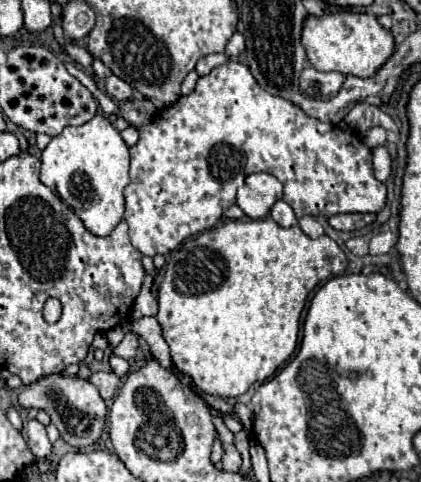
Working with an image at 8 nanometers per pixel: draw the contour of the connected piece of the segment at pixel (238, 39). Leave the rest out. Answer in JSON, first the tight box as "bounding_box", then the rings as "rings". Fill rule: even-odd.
{"bounding_box":[226,33,244,57],"rings":[[[234,33],[232,39],[226,43],[226,57],[238,57],[244,51],[244,37],[240,33]]]}

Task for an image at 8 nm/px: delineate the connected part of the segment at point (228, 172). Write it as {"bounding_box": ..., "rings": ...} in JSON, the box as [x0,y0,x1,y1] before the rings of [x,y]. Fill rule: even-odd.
{"bounding_box":[124,61,386,257],"rings":[[[226,61],[224,65],[212,69],[210,75],[200,77],[198,83],[196,83],[196,89],[190,95],[180,97],[172,107],[160,111],[152,123],[142,125],[138,131],[140,131],[140,141],[130,149],[130,185],[124,191],[124,199],[126,199],[124,219],[126,219],[128,227],[130,227],[130,241],[142,255],[150,255],[150,257],[154,257],[158,253],[166,255],[172,249],[176,249],[186,237],[202,233],[202,231],[214,227],[216,221],[222,217],[222,213],[230,205],[236,203],[236,189],[244,183],[244,179],[250,173],[256,173],[256,171],[272,173],[282,181],[282,185],[284,185],[284,201],[296,211],[298,219],[306,217],[306,215],[332,217],[332,215],[338,215],[338,213],[378,213],[386,205],[386,185],[380,183],[374,177],[372,149],[362,143],[362,137],[354,129],[342,129],[342,127],[338,127],[334,123],[324,123],[320,119],[312,119],[310,115],[304,115],[302,107],[296,107],[294,103],[288,103],[288,99],[280,99],[278,95],[268,95],[268,91],[264,91],[256,83],[256,79],[250,73],[248,65],[238,63],[238,61]]]}

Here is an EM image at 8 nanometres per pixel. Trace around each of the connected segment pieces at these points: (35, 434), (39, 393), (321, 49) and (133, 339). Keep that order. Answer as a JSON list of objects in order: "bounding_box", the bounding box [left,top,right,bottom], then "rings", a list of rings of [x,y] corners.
[{"bounding_box":[26,419,52,459],"rings":[[[36,419],[34,421],[28,421],[28,425],[26,425],[26,437],[28,437],[28,447],[34,453],[34,457],[44,459],[44,457],[50,455],[52,445],[48,441],[46,427],[40,425]]]},{"bounding_box":[18,373,106,449],"rings":[[[62,373],[44,375],[20,391],[18,403],[26,409],[34,407],[46,411],[50,415],[50,421],[60,431],[62,439],[78,449],[96,443],[102,435],[106,421],[106,403],[100,397],[98,389],[88,379],[82,379],[78,375],[62,375]]]},{"bounding_box":[302,11,396,79],"rings":[[[342,11],[324,17],[308,17],[302,29],[302,45],[314,69],[338,71],[362,79],[368,79],[368,75],[376,75],[376,71],[392,57],[392,51],[396,51],[394,35],[384,29],[374,15],[354,11]]]},{"bounding_box":[114,333,138,359],"rings":[[[128,333],[128,335],[114,347],[114,355],[116,355],[116,357],[130,359],[130,357],[132,357],[130,353],[136,353],[136,347],[138,347],[138,335],[136,335],[136,333]]]}]

